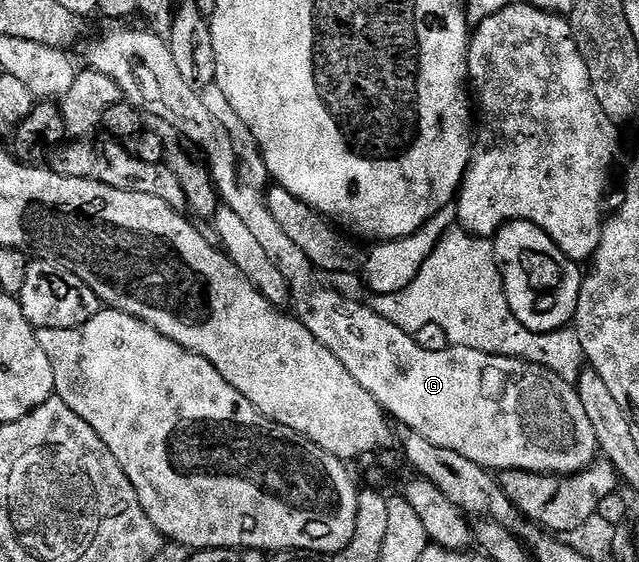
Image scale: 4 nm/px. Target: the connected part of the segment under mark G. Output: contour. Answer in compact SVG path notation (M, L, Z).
M130 28L124 29L123 32L110 32L107 36L102 36L99 40L94 40L87 46L86 60L85 63L89 65L89 67L112 78L112 80L120 86L121 90L123 90L125 99L133 104L135 108L141 110L147 117L155 116L155 121L172 126L176 129L179 137L181 137L183 141L191 140L196 147L203 148L203 150L210 155L208 171L214 181L214 186L219 197L224 201L225 207L230 208L236 214L240 214L240 218L244 218L244 222L248 225L248 230L259 240L260 246L267 252L268 258L272 258L272 262L276 262L280 274L284 274L284 278L290 287L290 300L292 301L292 305L294 304L294 309L292 309L293 315L328 351L336 354L336 358L340 358L340 362L346 367L348 374L352 374L352 378L356 378L356 382L360 382L360 386L364 386L364 390L368 390L397 423L399 420L400 423L407 424L405 427L409 429L409 431L428 438L428 442L432 442L436 446L444 446L444 450L456 450L456 454L464 454L464 458L476 462L480 467L487 470L495 470L494 468L498 468L497 470L501 470L502 472L507 472L508 470L524 470L525 472L539 472L540 474L548 474L549 476L571 476L572 474L582 472L584 469L589 468L591 464L599 459L600 453L598 443L596 442L596 430L592 430L592 421L588 419L588 413L584 411L584 402L580 402L578 389L573 383L568 382L564 378L560 378L556 374L552 374L552 370L548 370L544 366L529 364L526 360L517 360L511 356L484 354L480 350L459 348L457 346L451 346L439 353L424 350L417 344L415 337L411 335L411 333L392 326L392 322L388 322L383 316L376 314L373 307L366 305L365 308L364 305L357 304L354 300L345 300L344 297L337 296L332 289L325 288L325 286L318 281L318 276L320 277L319 269L315 268L314 263L306 257L304 250L300 250L300 246L296 246L296 242L292 242L292 238L288 238L288 234L284 234L283 228L280 227L280 222L276 222L276 218L272 218L272 214L266 205L265 195L263 195L261 191L258 193L254 188L246 188L245 182L238 180L238 164L234 161L234 148L228 141L222 140L221 132L223 125L216 118L212 118L212 114L208 114L208 106L204 106L201 95L194 92L192 86L188 86L188 82L184 82L184 77L180 75L176 61L172 59L172 50L170 49L169 43L167 43L163 37L161 40L154 32L133 32Z

